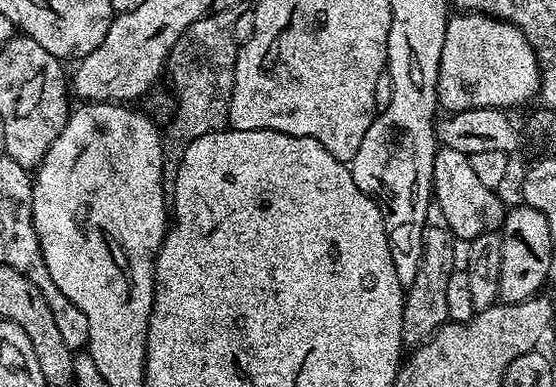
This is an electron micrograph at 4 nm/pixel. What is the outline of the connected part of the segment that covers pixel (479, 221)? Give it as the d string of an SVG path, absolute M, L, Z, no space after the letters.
M440 147L432 166L434 201L443 210L456 239L471 242L480 233L498 229L504 220L505 206L494 189L483 185L473 173L468 156L453 149Z

